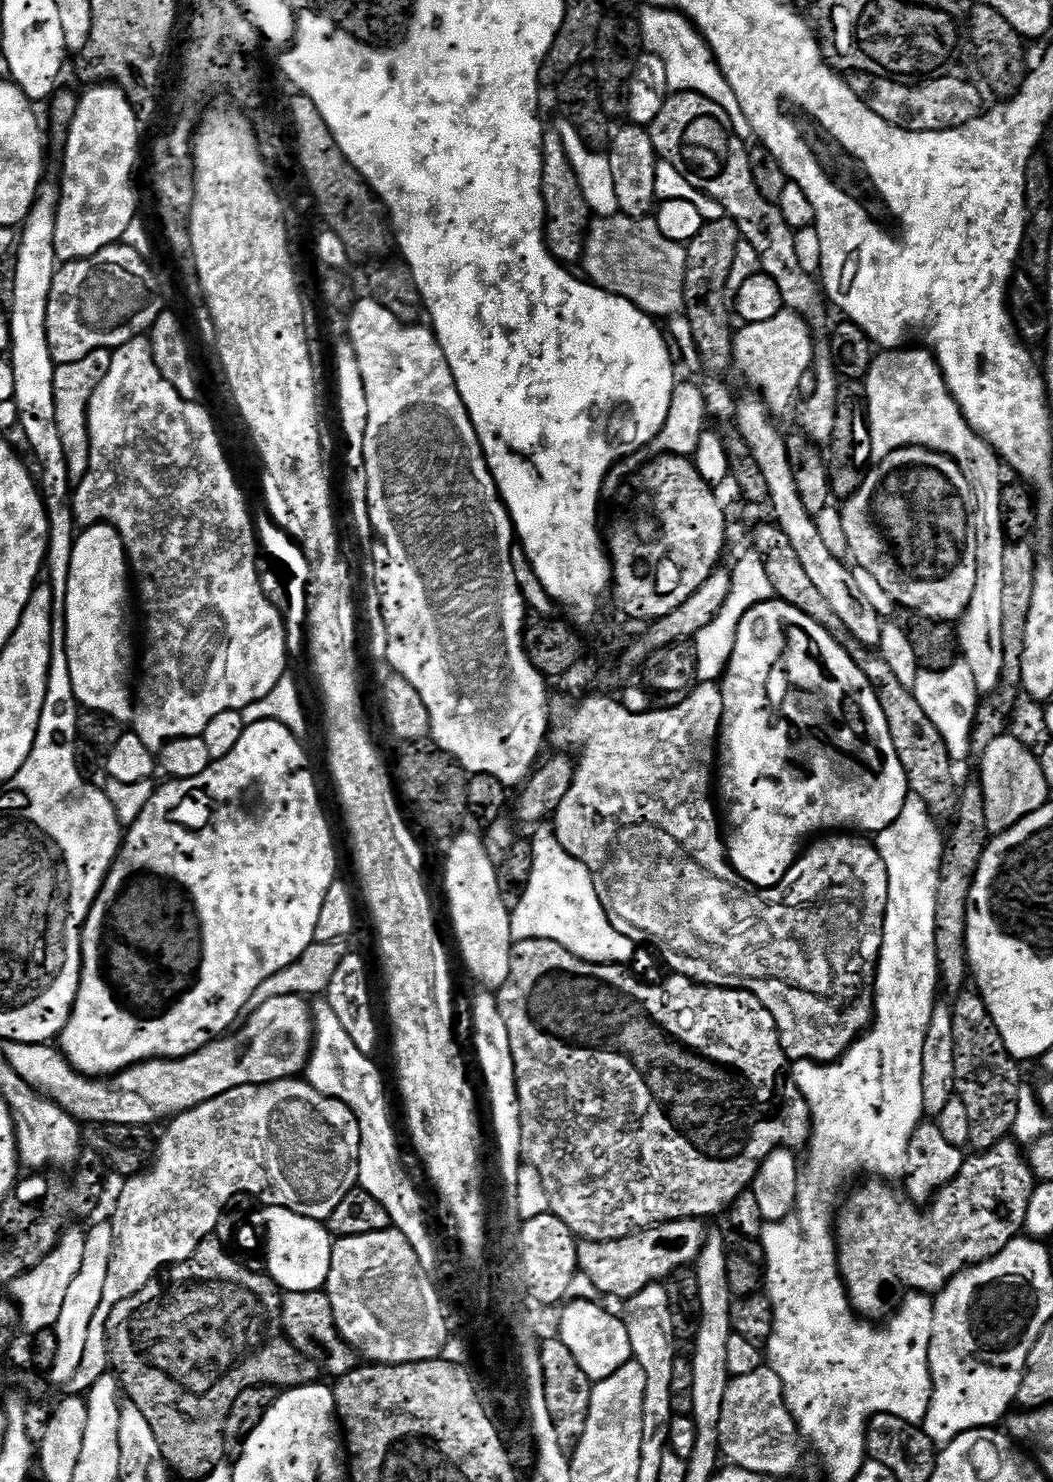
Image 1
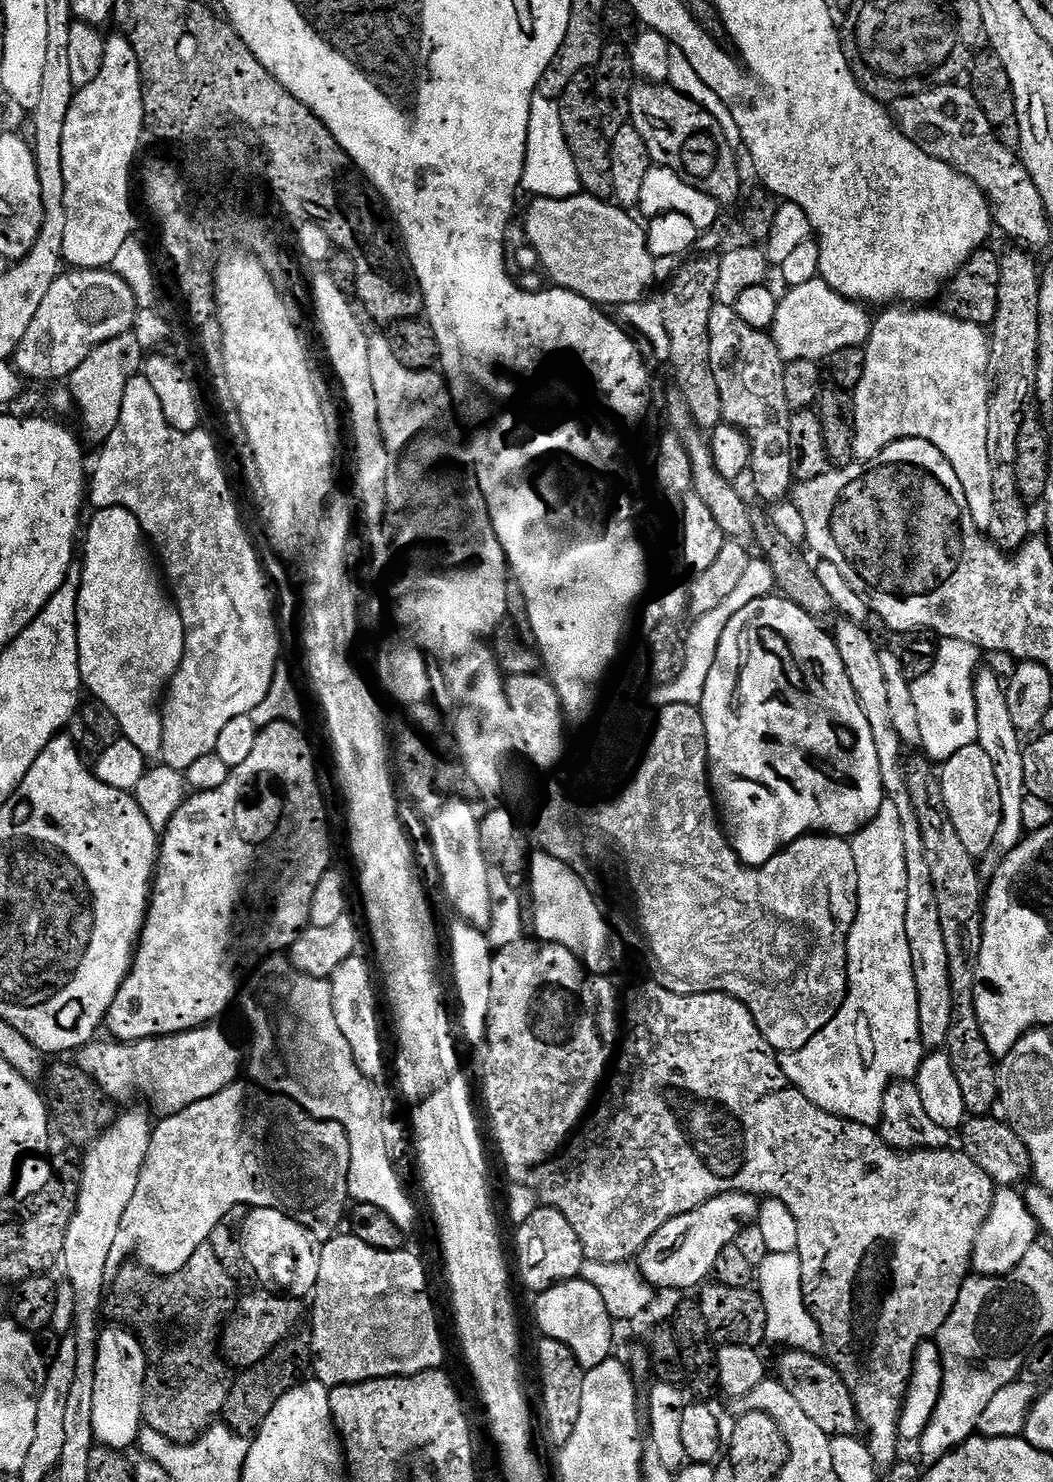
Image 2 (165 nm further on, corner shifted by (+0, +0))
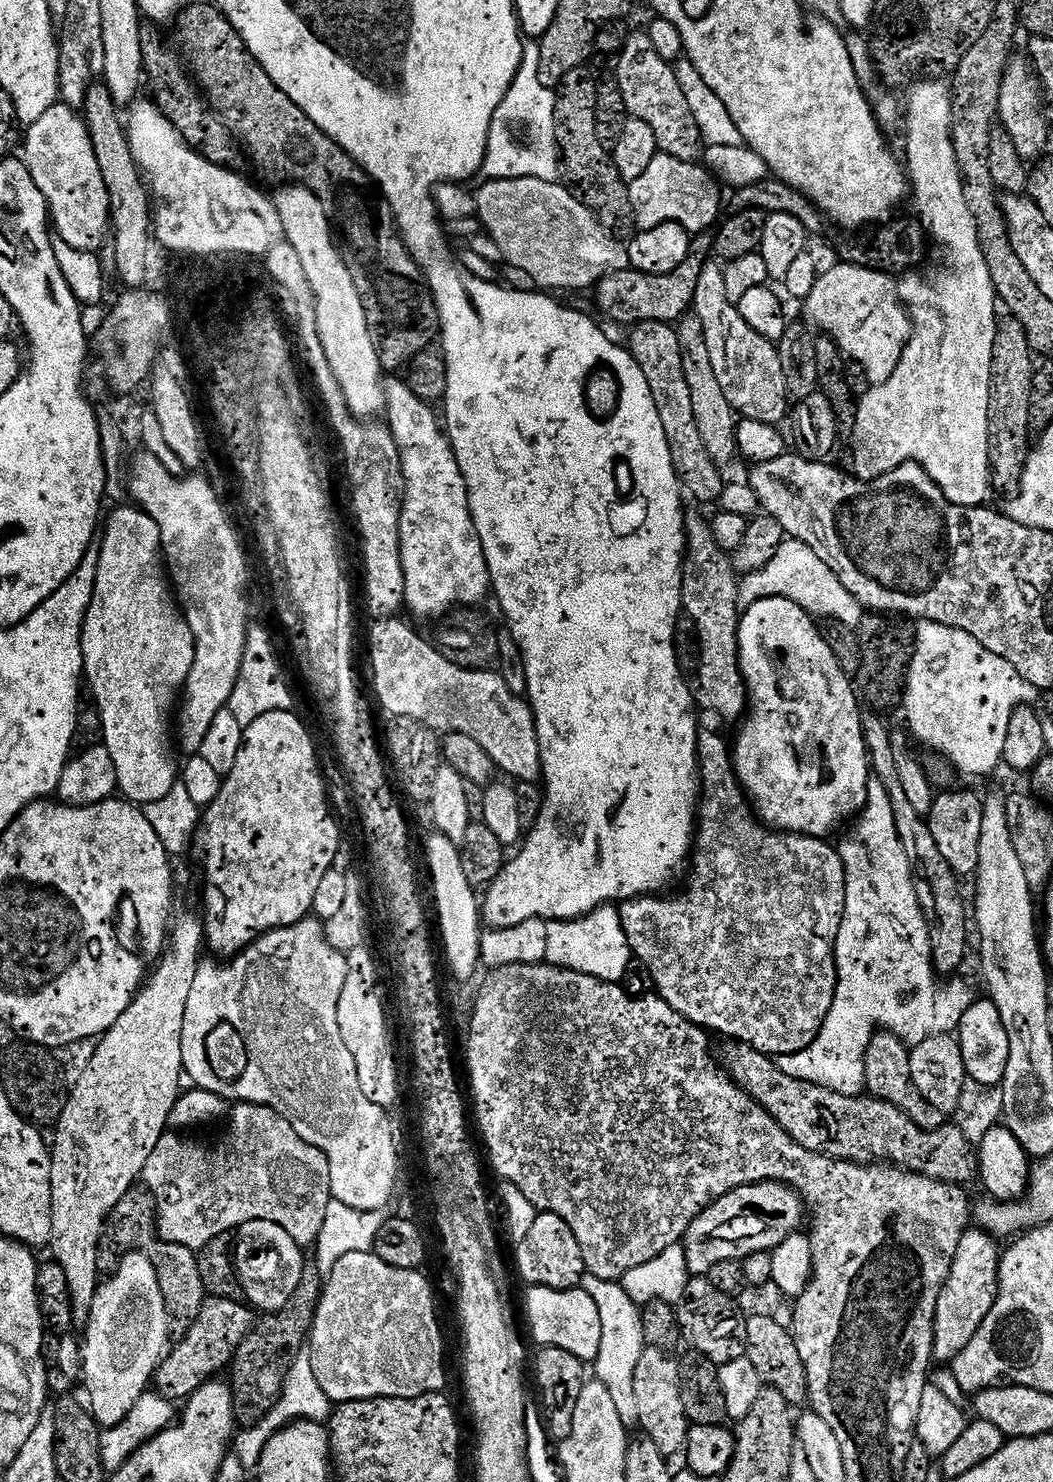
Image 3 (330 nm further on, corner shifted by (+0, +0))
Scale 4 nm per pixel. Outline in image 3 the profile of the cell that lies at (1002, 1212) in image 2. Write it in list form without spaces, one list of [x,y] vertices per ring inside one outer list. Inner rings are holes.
[[[970,1228],[964,1232],[952,1259],[951,1273],[945,1291],[940,1294],[935,1312],[935,1346],[933,1359],[949,1363],[968,1346],[980,1324],[997,1300],[999,1263],[1002,1259],[998,1252],[997,1239],[981,1228]]]

